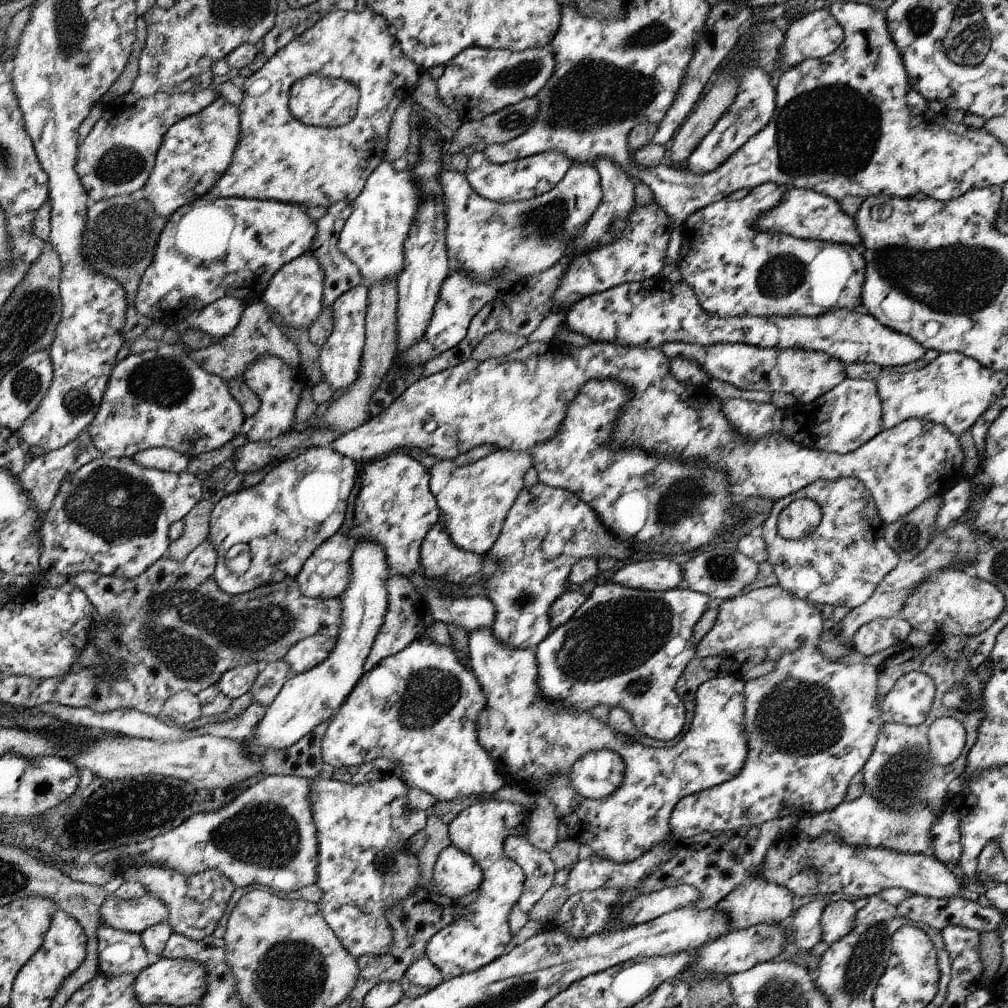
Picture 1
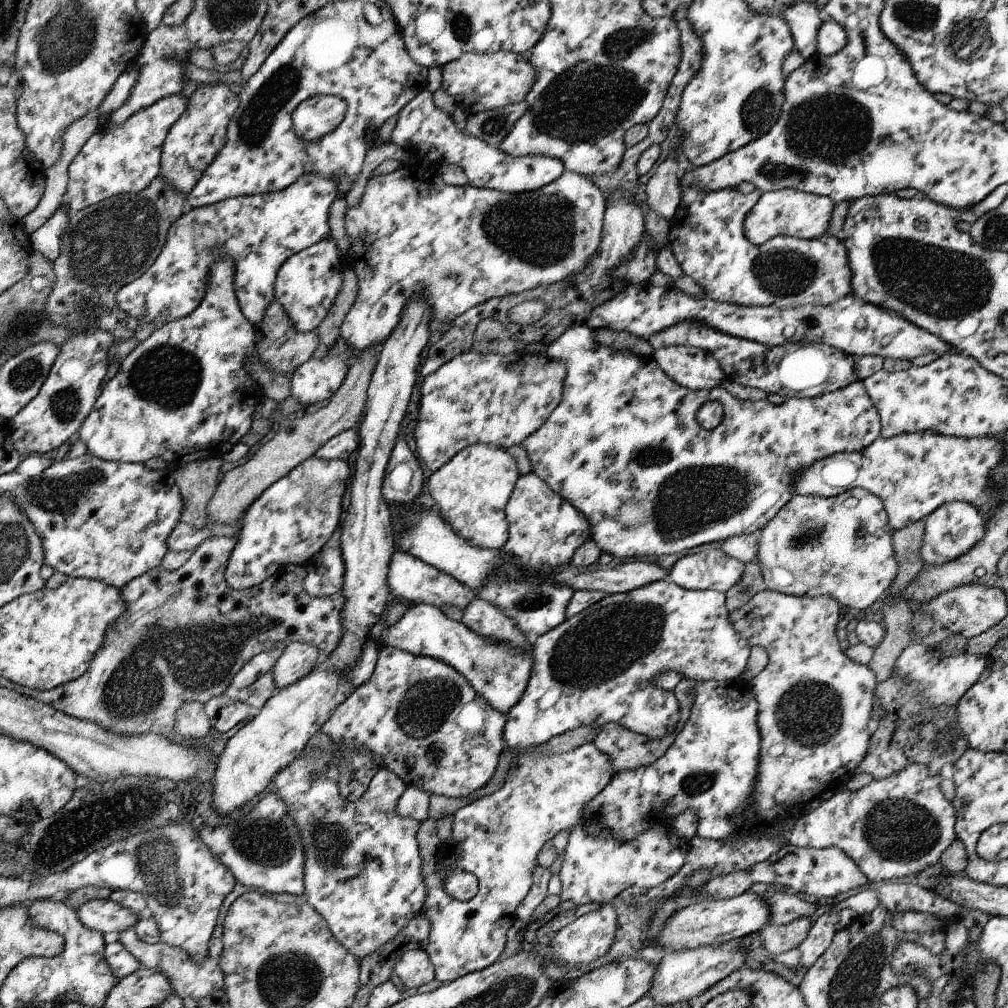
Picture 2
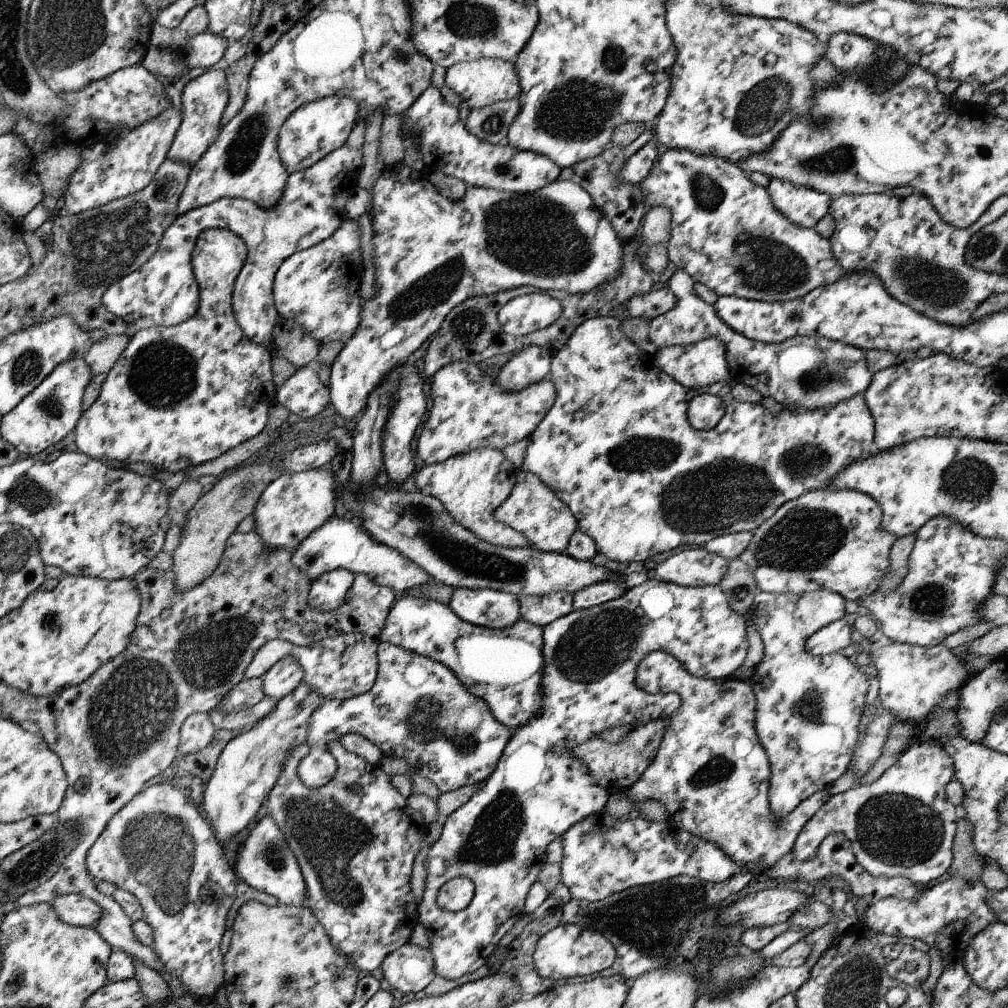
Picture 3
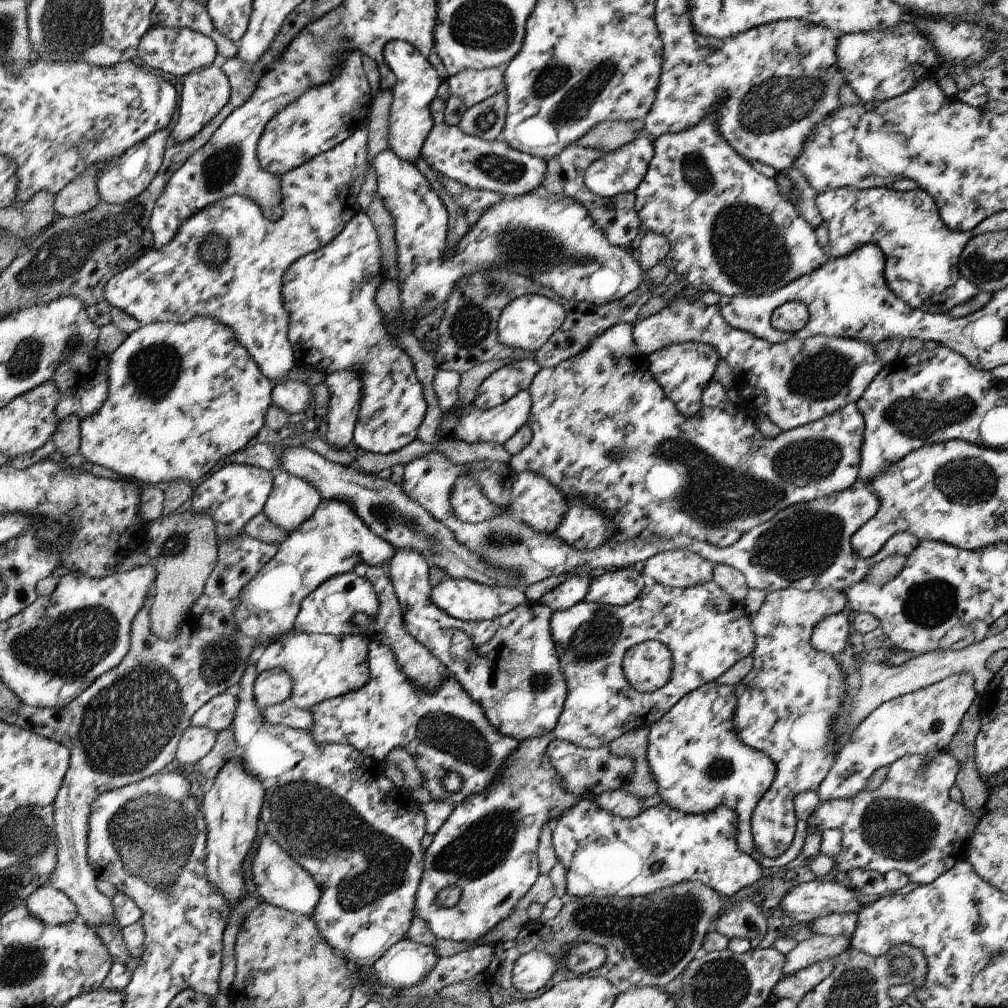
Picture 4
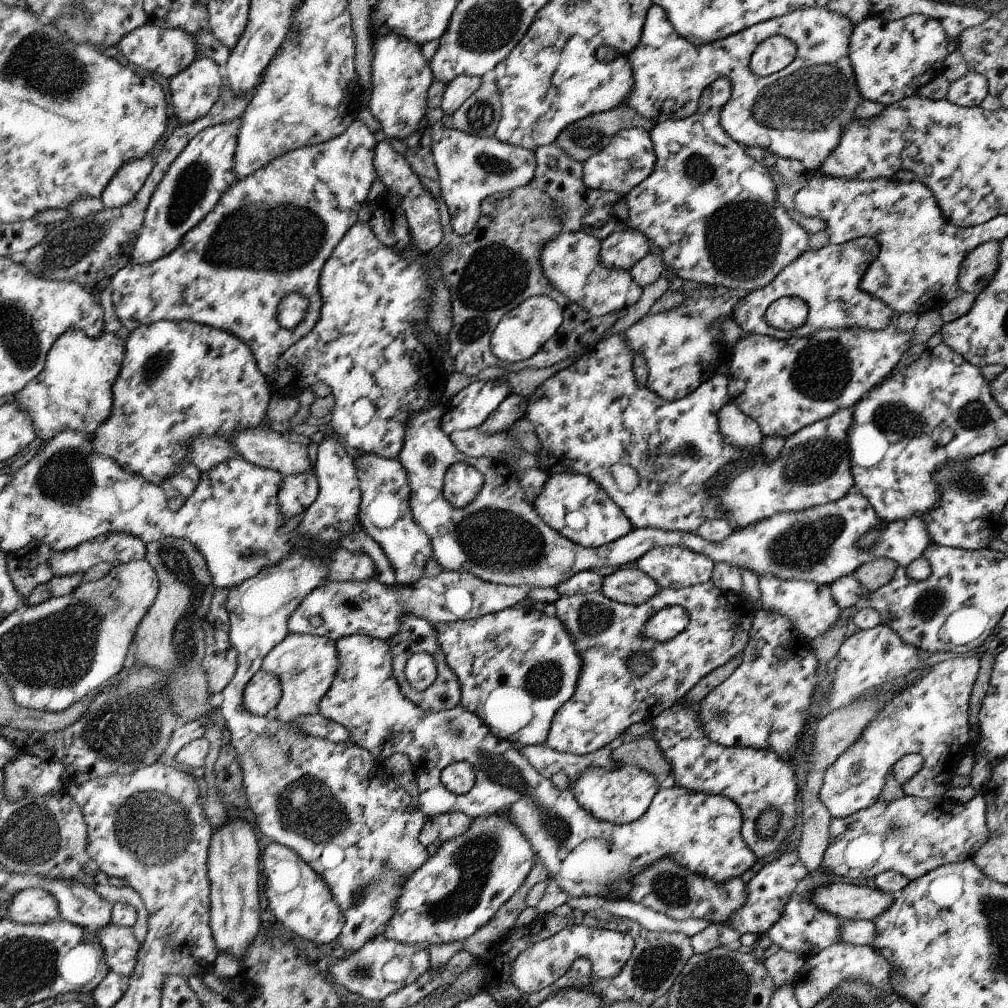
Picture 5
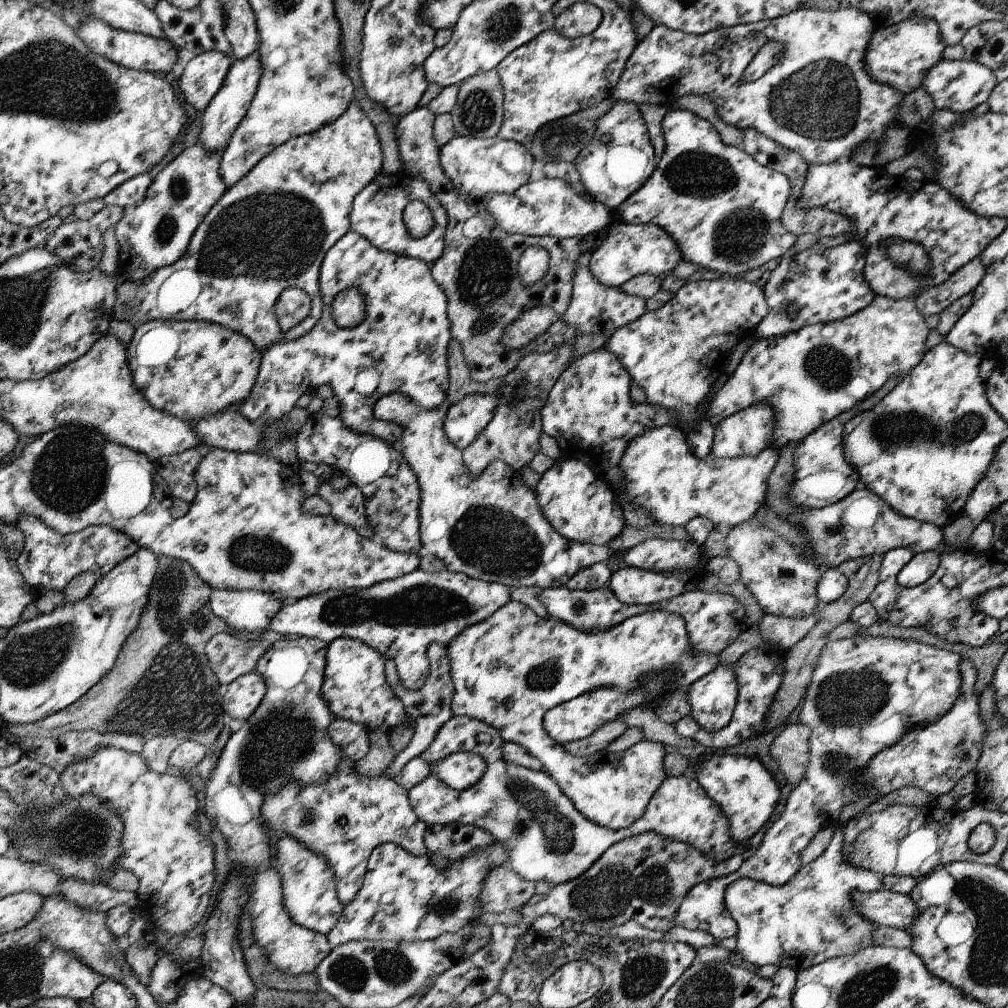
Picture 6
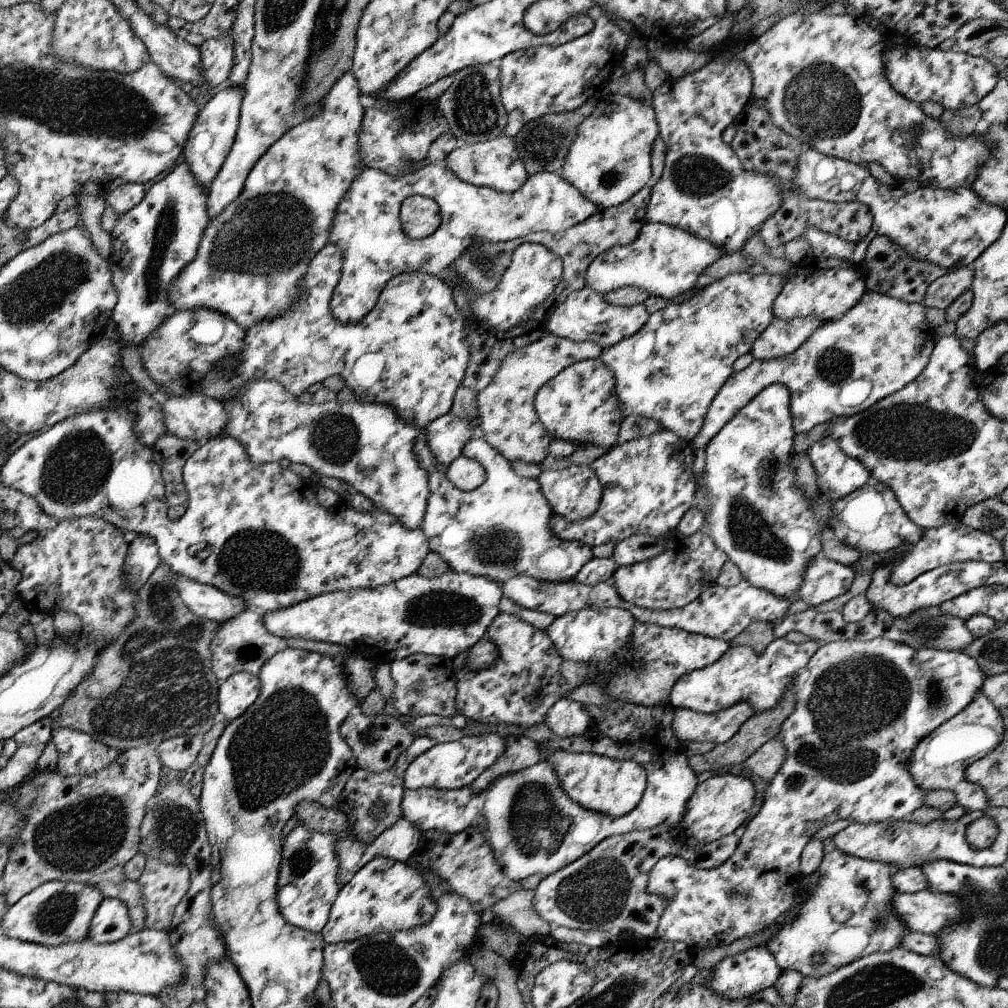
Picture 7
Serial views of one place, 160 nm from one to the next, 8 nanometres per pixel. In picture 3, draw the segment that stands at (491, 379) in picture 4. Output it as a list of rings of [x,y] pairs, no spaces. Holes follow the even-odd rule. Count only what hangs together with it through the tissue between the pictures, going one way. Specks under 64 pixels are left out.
[[[532,345],[518,350],[517,353],[500,369],[494,383],[498,383],[505,391],[519,391],[529,384],[541,381],[551,371],[551,354],[548,354],[541,346]]]

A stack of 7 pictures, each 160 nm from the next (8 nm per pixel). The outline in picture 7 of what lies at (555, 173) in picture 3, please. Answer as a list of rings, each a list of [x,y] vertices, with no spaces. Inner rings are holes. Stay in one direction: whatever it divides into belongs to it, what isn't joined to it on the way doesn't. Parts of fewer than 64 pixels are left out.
[[[504,134],[492,140],[482,142],[463,143],[456,147],[444,160],[460,180],[477,187],[490,187],[498,192],[511,193],[518,191],[530,178],[522,158],[518,156],[518,146],[512,137]]]

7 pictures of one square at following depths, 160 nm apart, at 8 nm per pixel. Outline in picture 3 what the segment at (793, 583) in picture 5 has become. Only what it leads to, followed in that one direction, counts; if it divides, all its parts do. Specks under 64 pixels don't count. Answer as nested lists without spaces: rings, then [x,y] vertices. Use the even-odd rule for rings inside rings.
[[[837,619],[808,637],[805,642],[806,650],[813,655],[838,653],[842,648],[850,644],[854,645],[850,635],[853,629],[846,619]]]

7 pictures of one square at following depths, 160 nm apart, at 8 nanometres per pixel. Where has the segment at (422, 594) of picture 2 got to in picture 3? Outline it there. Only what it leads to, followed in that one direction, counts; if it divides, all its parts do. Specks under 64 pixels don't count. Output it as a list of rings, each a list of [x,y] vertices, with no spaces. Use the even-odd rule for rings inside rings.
[[[333,516],[318,531],[312,532],[299,544],[298,548],[295,548],[291,561],[295,567],[305,572],[311,581],[318,579],[320,575],[324,575],[328,571],[345,568],[353,573],[364,573],[379,586],[390,587],[396,593],[411,590],[414,586],[434,580],[415,561],[405,557],[398,550],[376,541],[370,534],[362,530],[362,526],[358,522],[348,519],[347,516],[344,518]]]

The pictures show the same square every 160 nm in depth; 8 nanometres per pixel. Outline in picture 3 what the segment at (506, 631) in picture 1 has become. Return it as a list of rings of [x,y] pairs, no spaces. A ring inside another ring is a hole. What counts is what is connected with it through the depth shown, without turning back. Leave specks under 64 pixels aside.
[[[519,471],[518,480],[511,495],[496,509],[496,520],[519,530],[525,536],[527,544],[543,550],[545,553],[565,553],[571,542],[571,536],[579,528],[578,518],[571,507],[564,504],[538,475]],[[552,592],[544,596],[524,595],[519,600],[521,618],[542,628],[574,610],[574,597],[569,592]]]

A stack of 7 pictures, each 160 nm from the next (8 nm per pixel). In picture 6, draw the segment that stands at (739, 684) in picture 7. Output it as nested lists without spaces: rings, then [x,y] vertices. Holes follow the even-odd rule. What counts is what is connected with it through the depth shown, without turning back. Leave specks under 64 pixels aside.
[[[718,667],[688,688],[691,715],[701,726],[709,733],[728,726],[742,694],[734,668]]]

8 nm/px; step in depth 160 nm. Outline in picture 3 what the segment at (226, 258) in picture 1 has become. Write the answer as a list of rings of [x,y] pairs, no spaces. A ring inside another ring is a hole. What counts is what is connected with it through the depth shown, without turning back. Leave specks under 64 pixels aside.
[[[344,145],[304,171],[290,174],[283,198],[273,209],[263,209],[246,199],[224,197],[179,215],[167,228],[155,255],[140,270],[115,282],[103,294],[104,306],[137,330],[183,323],[198,312],[201,302],[195,277],[194,252],[198,238],[208,229],[228,229],[247,245],[247,259],[235,280],[235,316],[249,339],[269,348],[279,312],[275,305],[276,271],[295,252],[326,240],[347,220],[344,204],[359,186],[363,151]]]

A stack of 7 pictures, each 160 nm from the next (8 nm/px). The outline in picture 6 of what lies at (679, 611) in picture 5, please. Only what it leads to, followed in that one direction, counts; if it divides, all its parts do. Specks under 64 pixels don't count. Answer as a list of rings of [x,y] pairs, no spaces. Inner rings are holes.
[[[510,600],[490,618],[468,627],[446,647],[448,671],[455,688],[451,704],[453,714],[475,717],[498,730],[505,742],[523,745],[532,756],[543,761],[544,771],[555,777],[560,788],[588,820],[616,830],[630,827],[644,814],[660,784],[667,778],[663,769],[664,744],[642,740],[617,753],[602,750],[594,755],[573,756],[548,734],[545,725],[547,712],[595,688],[616,687],[624,692],[635,691],[641,689],[643,682],[657,672],[672,671],[677,678],[669,681],[671,686],[667,694],[655,703],[658,708],[680,687],[695,683],[720,664],[718,655],[695,652],[684,617],[666,609],[630,617],[610,630],[593,635],[576,630],[555,617],[538,616],[528,605]]]

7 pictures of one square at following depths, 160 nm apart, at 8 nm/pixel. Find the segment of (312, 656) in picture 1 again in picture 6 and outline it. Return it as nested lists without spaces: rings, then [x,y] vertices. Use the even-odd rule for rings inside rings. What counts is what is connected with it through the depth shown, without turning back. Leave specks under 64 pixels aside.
[[[252,670],[223,687],[224,709],[238,720],[250,719],[267,694],[266,678]]]

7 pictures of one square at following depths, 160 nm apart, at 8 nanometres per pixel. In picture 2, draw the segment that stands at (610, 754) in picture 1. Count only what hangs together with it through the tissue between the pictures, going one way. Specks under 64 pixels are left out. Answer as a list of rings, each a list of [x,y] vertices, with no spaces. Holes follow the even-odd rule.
[[[664,579],[627,593],[612,593],[607,595],[604,599],[600,599],[598,603],[594,603],[591,607],[588,607],[586,611],[564,619],[562,624],[548,631],[546,635],[539,636],[532,640],[532,648],[534,652],[534,666],[526,692],[524,692],[522,699],[506,714],[507,722],[504,731],[506,746],[513,750],[513,755],[515,756],[511,761],[511,769],[509,770],[507,781],[505,785],[494,794],[480,797],[478,800],[463,806],[461,809],[454,809],[452,813],[454,817],[452,836],[450,836],[448,842],[442,844],[442,847],[437,853],[436,870],[433,875],[427,878],[428,896],[427,903],[424,904],[424,915],[427,915],[428,920],[431,921],[431,932],[426,951],[428,956],[431,957],[432,964],[435,965],[435,978],[436,980],[440,980],[442,984],[451,983],[454,979],[459,979],[464,975],[481,971],[483,968],[490,966],[500,959],[500,955],[503,954],[507,946],[506,934],[508,934],[510,926],[512,926],[514,920],[518,917],[518,906],[527,898],[528,892],[530,892],[532,886],[534,886],[535,870],[536,867],[540,866],[540,852],[544,852],[544,848],[548,848],[548,844],[552,844],[552,840],[556,840],[556,834],[558,834],[560,830],[583,824],[585,816],[582,810],[584,806],[607,784],[610,784],[610,780],[616,776],[617,772],[615,765],[612,764],[611,756],[605,755],[605,752],[602,752],[594,742],[584,743],[580,747],[576,747],[566,753],[560,753],[559,755],[548,755],[546,752],[540,753],[537,746],[540,743],[548,742],[553,736],[563,734],[576,727],[592,725],[595,722],[600,724],[611,722],[620,723],[623,727],[629,728],[651,739],[660,740],[666,738],[668,735],[673,734],[673,729],[676,727],[676,724],[678,724],[678,720],[680,720],[680,703],[676,699],[674,691],[668,691],[652,685],[652,678],[658,676],[658,674],[662,674],[662,672],[674,670],[674,672],[678,672],[678,674],[683,674],[697,681],[712,679],[730,682],[742,676],[751,653],[749,642],[742,637],[742,634],[740,634],[740,632],[734,628],[734,624],[730,622],[730,612],[726,607],[725,593],[710,589],[692,591]],[[454,869],[468,871],[478,877],[479,892],[474,898],[466,902],[460,902],[456,900],[456,898],[446,896],[447,874]]]

